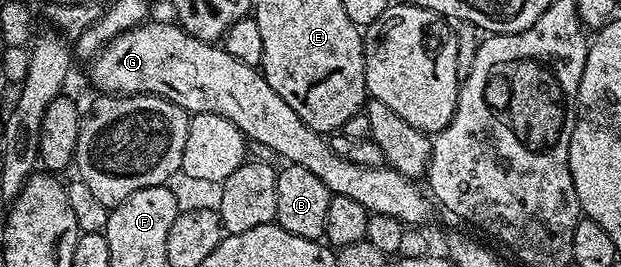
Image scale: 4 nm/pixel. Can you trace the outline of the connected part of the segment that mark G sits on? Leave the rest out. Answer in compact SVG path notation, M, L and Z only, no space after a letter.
M149 20L122 32L91 59L90 66L92 82L101 95L153 94L178 104L178 108L188 111L189 115L213 113L225 117L237 126L245 139L252 141L253 138L270 153L285 158L285 163L314 172L331 194L358 200L369 214L394 216L412 228L424 224L420 222L428 218L429 195L423 189L420 191L413 179L402 176L387 164L366 168L343 158L325 135L314 132L314 128L305 124L302 116L270 88L257 67L234 60L223 45L190 36L175 21Z

